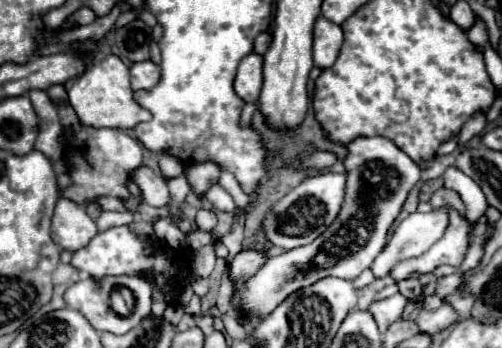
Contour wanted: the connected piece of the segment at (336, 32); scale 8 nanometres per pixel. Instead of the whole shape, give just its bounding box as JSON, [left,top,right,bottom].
[313,16,343,68]

